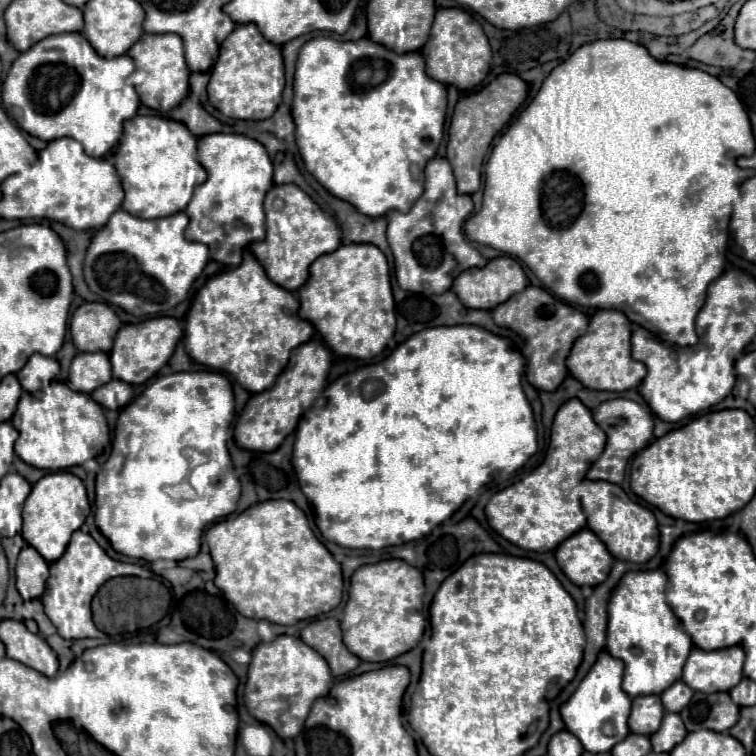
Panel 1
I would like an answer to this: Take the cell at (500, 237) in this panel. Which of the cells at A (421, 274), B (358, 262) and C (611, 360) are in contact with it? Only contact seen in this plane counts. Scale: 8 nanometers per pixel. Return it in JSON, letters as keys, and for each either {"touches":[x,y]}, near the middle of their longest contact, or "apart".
{"A":{"touches":[463,229]},"B":"apart","C":{"touches":[616,310]}}

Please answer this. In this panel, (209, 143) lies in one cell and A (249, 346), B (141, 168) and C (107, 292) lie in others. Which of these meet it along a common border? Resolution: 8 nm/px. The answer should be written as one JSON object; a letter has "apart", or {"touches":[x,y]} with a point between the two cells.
{"A":{"touches":[240,263]},"B":{"touches":[204,170]},"C":{"touches":[194,240]}}

